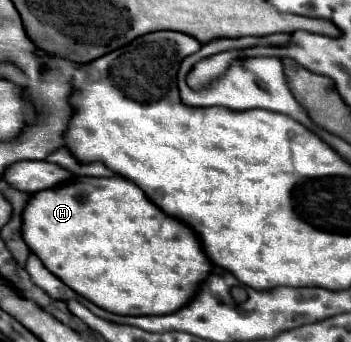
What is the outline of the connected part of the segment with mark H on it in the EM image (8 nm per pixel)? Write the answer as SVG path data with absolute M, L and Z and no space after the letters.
M74 177L62 185L56 185L52 189L44 189L44 191L38 191L34 193L24 211L22 211L22 239L26 241L26 245L30 247L30 251L44 263L44 267L54 273L60 281L64 281L72 291L76 291L78 295L82 295L84 299L92 301L94 305L110 311L110 313L116 313L116 315L168 315L168 313L174 313L176 309L180 309L182 305L186 305L194 293L196 293L196 285L200 285L200 281L210 273L212 265L210 261L206 259L202 247L200 247L200 241L198 237L194 235L192 229L188 229L184 223L172 219L172 217L166 217L146 195L140 187L136 187L134 183L126 181L124 177Z

